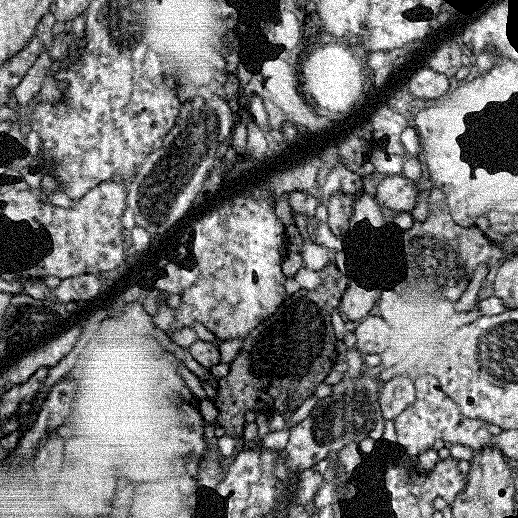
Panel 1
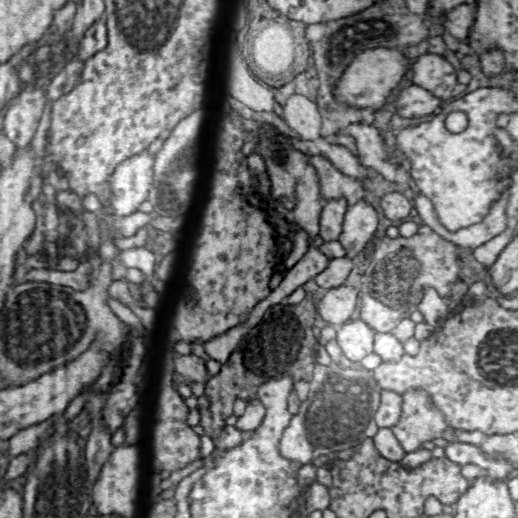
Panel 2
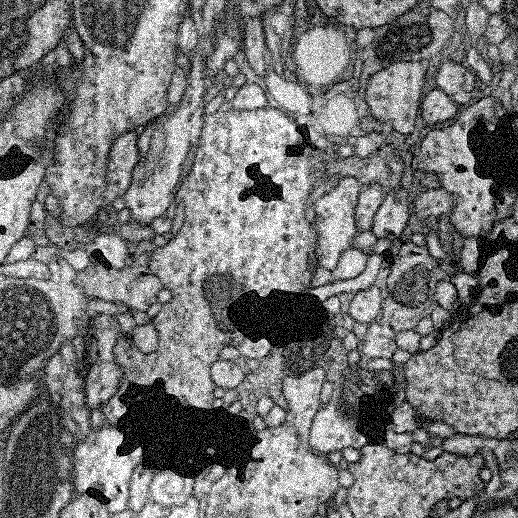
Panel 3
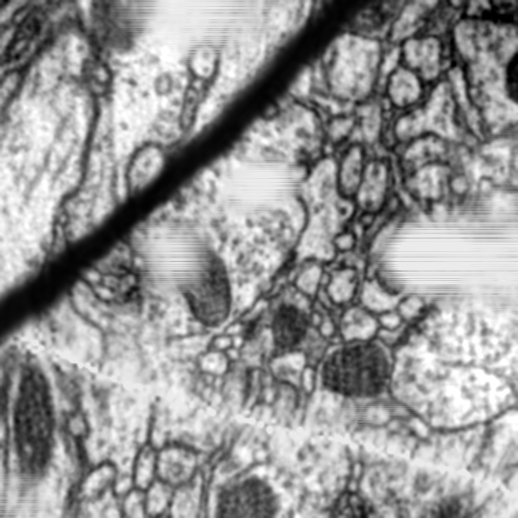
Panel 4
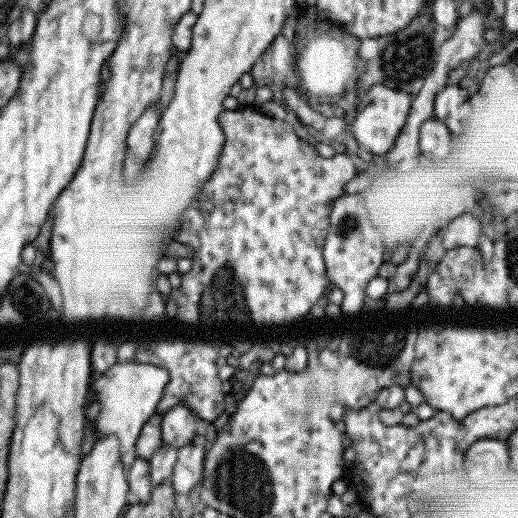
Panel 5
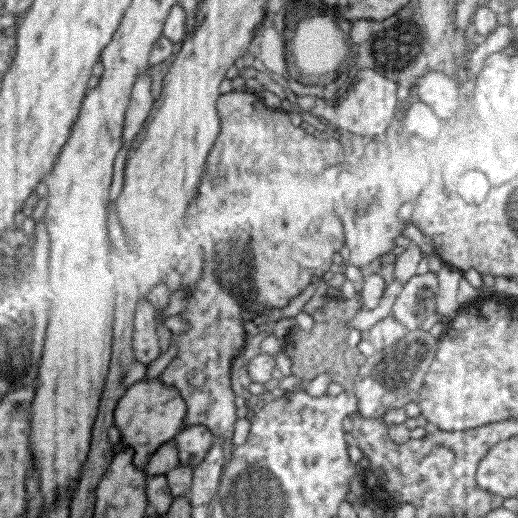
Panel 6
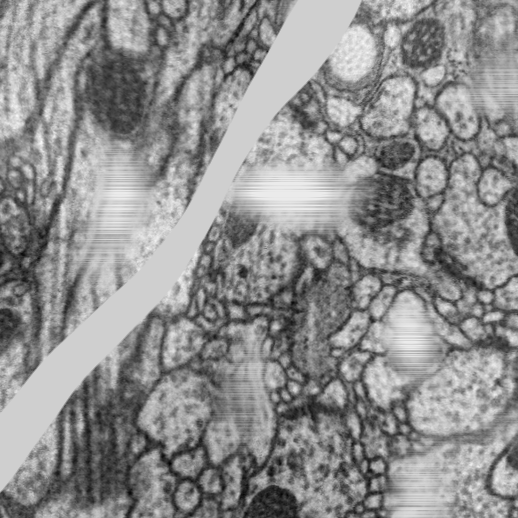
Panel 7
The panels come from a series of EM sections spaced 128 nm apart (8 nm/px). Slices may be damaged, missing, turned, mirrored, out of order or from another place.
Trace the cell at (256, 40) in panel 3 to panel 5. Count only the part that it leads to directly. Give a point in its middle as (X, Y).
(312, 119)

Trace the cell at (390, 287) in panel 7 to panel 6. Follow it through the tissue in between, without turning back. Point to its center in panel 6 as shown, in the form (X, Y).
(405, 268)

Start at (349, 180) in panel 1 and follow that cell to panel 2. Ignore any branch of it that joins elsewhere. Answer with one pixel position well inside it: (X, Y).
(335, 185)

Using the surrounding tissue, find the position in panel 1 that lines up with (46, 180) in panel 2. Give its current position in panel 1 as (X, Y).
(37, 191)

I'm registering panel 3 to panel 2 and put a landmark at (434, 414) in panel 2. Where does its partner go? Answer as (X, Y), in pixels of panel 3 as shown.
(446, 416)

